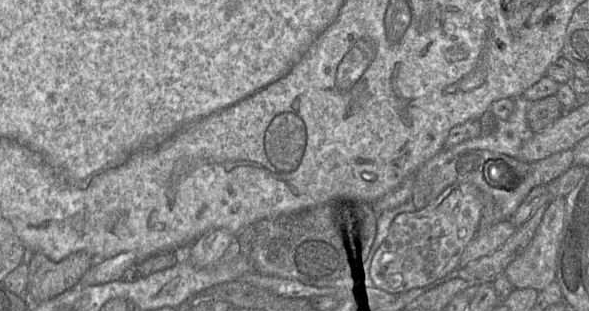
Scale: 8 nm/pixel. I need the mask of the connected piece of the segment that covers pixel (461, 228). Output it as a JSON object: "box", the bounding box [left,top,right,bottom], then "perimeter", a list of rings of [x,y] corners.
{"box":[372,183,483,293],"perimeter":[[[462,183],[437,206],[398,214],[388,235],[372,255],[378,284],[391,292],[403,293],[425,287],[454,270],[469,241],[478,232],[483,195],[476,186]]]}

